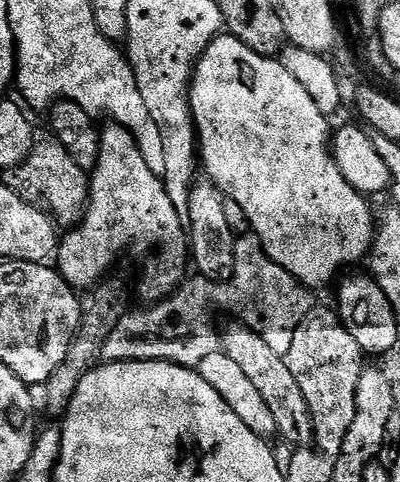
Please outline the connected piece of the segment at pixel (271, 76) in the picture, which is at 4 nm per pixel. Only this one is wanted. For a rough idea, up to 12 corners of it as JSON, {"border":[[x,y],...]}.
{"border":[[219,34],[190,86],[200,164],[307,290],[376,216],[285,63]]}

